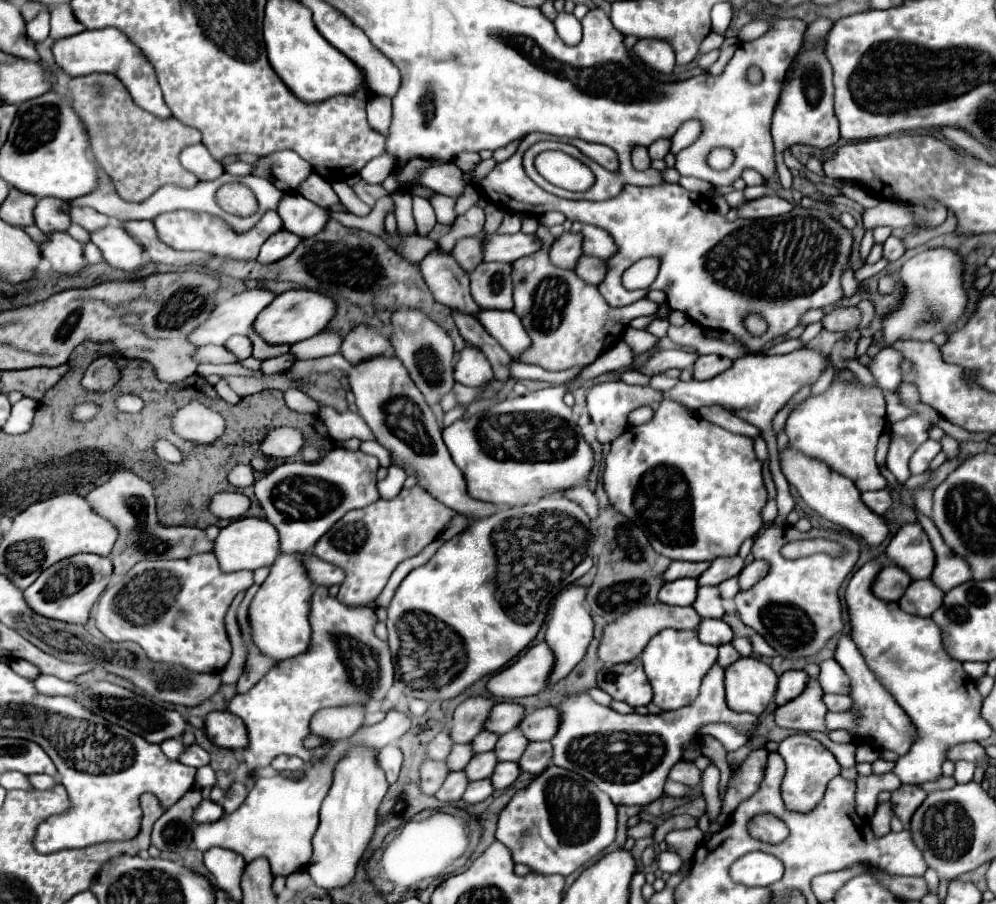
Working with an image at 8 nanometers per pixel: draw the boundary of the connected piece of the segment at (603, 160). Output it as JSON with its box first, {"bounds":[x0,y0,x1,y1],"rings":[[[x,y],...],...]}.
{"bounds":[564,140,618,172],"rings":[[[564,140],[570,144],[576,144],[578,148],[586,148],[586,156],[592,158],[594,162],[598,162],[602,168],[610,170],[610,172],[618,172],[618,156],[612,148],[604,146],[604,144],[592,144],[592,142],[584,142],[584,140]]]}

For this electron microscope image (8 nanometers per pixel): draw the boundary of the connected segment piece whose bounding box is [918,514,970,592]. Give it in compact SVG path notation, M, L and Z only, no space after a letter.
M918 514L918 522L924 528L924 532L928 534L930 544L932 544L934 554L936 554L936 566L934 566L934 572L932 572L930 580L942 592L948 592L954 586L964 584L966 580L970 580L968 564L964 564L964 560L960 560L960 556L950 552L950 548L942 542L942 536L940 536L938 528L932 524L932 520L926 518L924 514Z

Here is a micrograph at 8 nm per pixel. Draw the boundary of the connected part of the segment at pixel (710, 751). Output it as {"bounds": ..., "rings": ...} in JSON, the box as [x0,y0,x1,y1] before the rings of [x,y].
{"bounds":[702,736,730,800],"rings":[[[704,736],[702,738],[702,754],[710,756],[714,760],[714,764],[722,772],[722,778],[720,778],[720,784],[718,784],[718,792],[720,792],[720,800],[724,800],[724,786],[726,786],[726,782],[730,778],[730,766],[726,764],[726,752],[724,752],[722,744],[716,738]]]}

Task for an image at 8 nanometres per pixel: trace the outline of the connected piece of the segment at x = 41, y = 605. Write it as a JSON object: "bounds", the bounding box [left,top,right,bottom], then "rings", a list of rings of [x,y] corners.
{"bounds":[24,554,112,624],"rings":[[[76,554],[44,570],[38,576],[38,580],[24,590],[24,600],[40,616],[62,620],[68,624],[86,624],[90,616],[90,608],[106,588],[110,576],[112,576],[110,558],[96,556],[96,554]]]}

